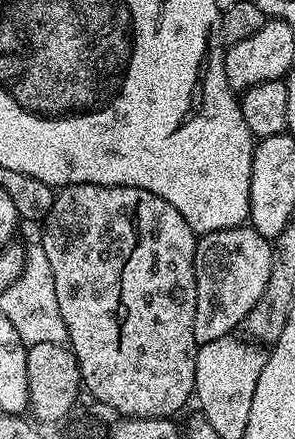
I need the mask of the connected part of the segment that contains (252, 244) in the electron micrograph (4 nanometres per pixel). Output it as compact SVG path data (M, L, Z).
M248 224L213 230L200 235L195 248L195 340L198 346L211 340L228 338L233 330L244 323L247 312L255 308L263 288L267 288L267 276L271 276L270 239Z

